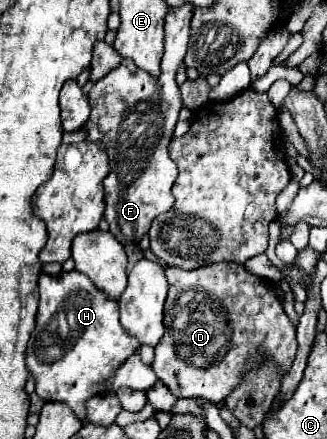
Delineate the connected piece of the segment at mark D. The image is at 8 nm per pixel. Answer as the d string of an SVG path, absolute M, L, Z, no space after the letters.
M209 263L191 271L167 267L165 275L169 283L169 295L165 301L165 335L155 347L155 361L151 367L175 397L201 397L211 403L223 403L225 397L233 393L233 387L241 383L245 359L249 359L253 351L265 351L265 355L279 365L279 371L285 371L285 375L289 373L297 353L297 327L285 315L281 299L273 295L273 287L269 287L267 281L263 283L263 277L253 275L237 263Z

